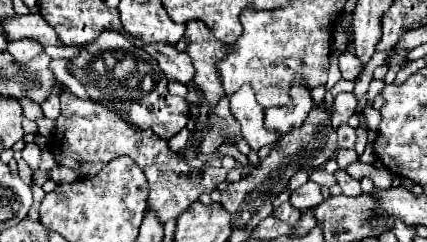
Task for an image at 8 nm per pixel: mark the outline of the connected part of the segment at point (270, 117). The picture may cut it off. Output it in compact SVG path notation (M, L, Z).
M297 76L295 82L299 82L299 102L297 104L265 108L265 124L267 124L267 128L279 132L281 136L283 136L283 132L287 132L287 128L297 128L299 124L303 124L303 120L307 118L307 112L311 110L311 104L313 104L311 92L303 84L301 76Z

